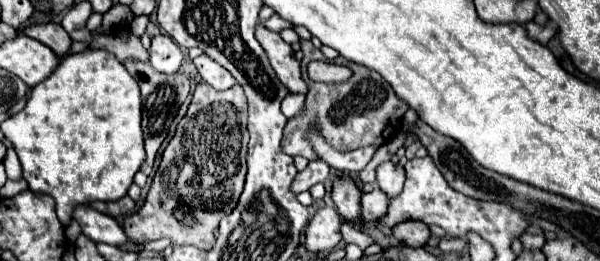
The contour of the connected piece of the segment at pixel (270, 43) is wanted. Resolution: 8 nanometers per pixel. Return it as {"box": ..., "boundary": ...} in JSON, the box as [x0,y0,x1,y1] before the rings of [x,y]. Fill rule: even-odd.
{"box":[256,24,306,92],"boundary":[[[264,24],[256,26],[256,40],[268,54],[280,82],[288,86],[290,92],[306,92],[306,84],[300,78],[300,62],[294,58],[290,44],[286,44],[278,32],[268,30]]]}

